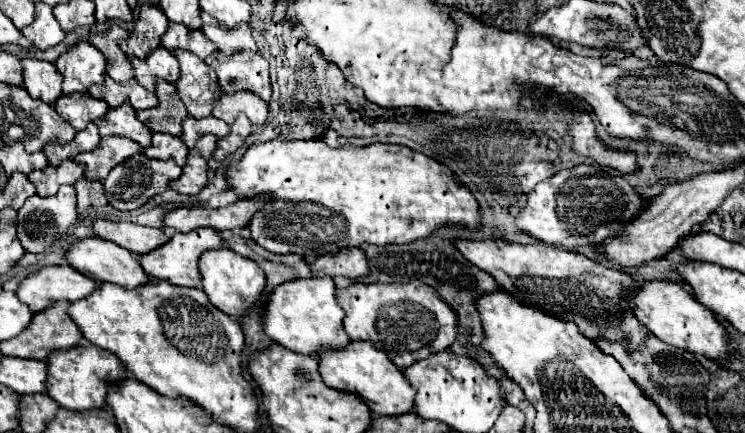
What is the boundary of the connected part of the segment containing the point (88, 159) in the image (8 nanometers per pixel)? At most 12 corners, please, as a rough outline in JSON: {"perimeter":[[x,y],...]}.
{"perimeter":[[101,138],[75,160],[87,180],[105,180],[111,168],[141,154],[129,138]]}

